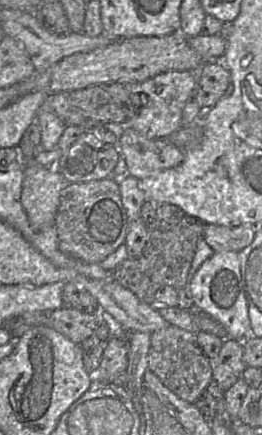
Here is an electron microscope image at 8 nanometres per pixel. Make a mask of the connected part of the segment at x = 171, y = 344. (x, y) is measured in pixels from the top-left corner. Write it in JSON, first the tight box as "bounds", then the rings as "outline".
{"bounds":[147,324,214,403],"outline":[[[169,324],[151,333],[147,367],[182,400],[195,403],[212,381],[214,363],[197,344],[196,334]]]}

